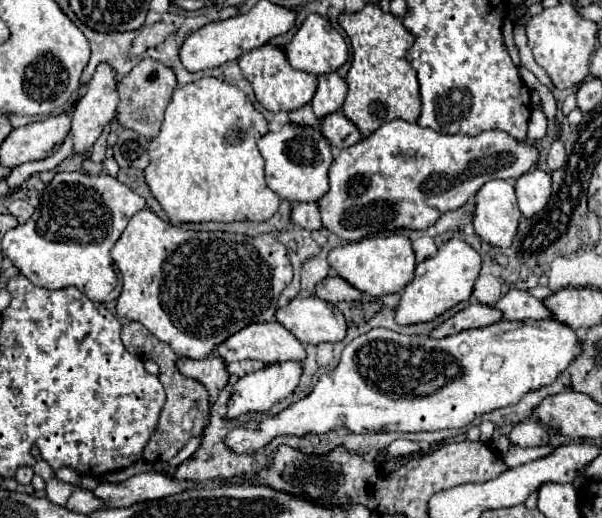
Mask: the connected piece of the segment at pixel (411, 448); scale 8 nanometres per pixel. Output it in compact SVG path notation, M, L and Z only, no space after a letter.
M395 440L389 444L387 448L387 458L397 458L397 456L409 456L409 454L415 454L419 452L419 444L417 442L411 442L411 440Z

